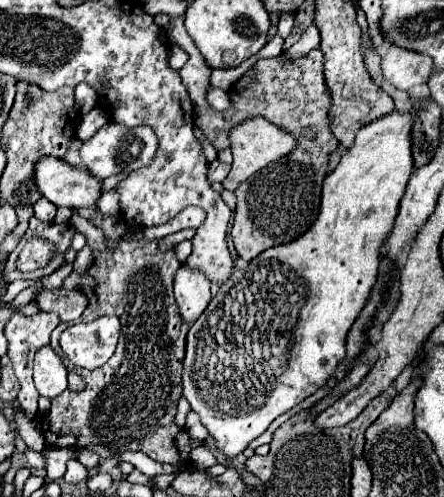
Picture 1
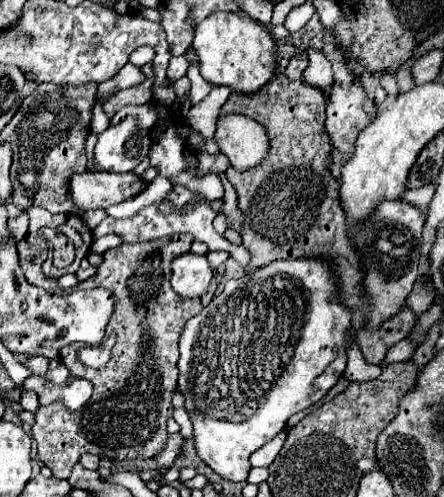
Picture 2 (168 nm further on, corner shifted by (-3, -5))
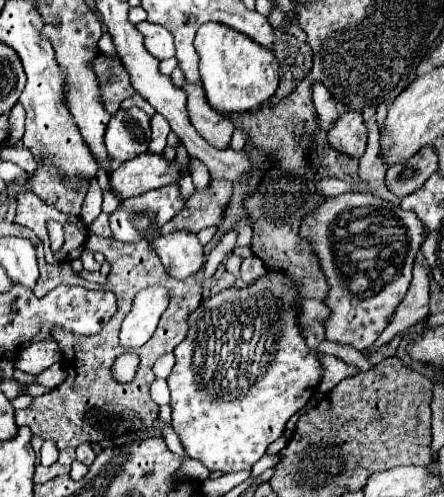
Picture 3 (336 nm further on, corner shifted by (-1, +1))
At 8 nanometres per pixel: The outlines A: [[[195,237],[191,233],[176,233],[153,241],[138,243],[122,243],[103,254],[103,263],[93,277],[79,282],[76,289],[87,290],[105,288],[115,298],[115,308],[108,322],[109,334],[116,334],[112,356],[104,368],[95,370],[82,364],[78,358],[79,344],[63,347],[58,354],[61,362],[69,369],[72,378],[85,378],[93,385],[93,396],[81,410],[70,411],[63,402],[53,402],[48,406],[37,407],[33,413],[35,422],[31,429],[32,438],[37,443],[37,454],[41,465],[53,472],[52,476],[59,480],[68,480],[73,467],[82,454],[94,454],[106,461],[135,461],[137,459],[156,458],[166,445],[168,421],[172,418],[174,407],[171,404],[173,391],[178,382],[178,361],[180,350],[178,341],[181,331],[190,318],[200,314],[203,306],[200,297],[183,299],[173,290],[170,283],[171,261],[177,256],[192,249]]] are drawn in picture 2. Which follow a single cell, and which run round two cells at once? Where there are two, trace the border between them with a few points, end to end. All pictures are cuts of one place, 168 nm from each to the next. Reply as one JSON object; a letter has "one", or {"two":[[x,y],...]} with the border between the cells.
{"A":"one"}

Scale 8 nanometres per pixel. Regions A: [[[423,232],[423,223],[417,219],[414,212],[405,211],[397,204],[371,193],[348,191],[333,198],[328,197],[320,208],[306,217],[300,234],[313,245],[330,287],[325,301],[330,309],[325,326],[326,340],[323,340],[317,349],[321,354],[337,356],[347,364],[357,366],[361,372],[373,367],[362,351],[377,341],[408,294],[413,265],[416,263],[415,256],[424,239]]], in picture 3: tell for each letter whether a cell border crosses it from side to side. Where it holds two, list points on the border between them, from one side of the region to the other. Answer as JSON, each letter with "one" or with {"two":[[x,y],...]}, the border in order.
{"A":{"two":[[326,340],[347,343],[361,351]]}}

